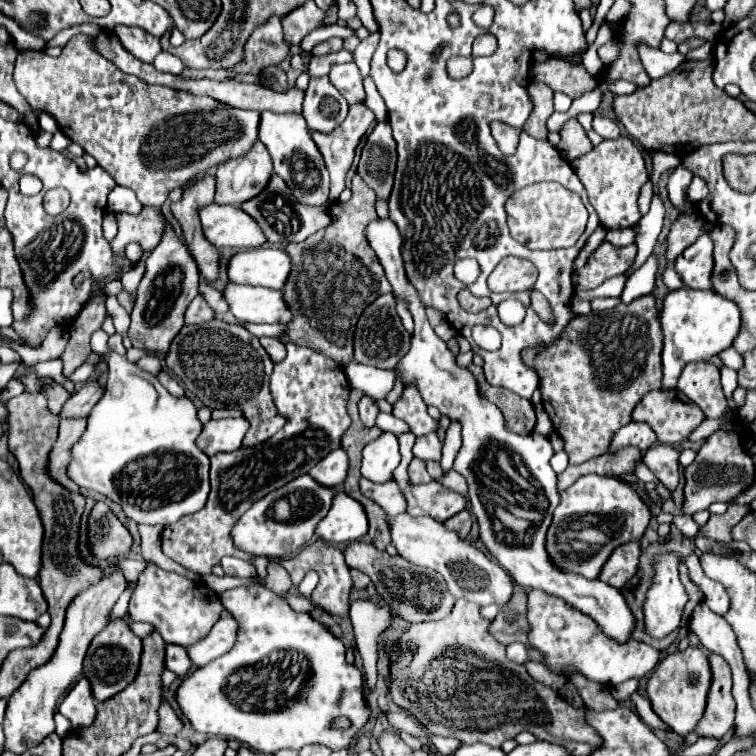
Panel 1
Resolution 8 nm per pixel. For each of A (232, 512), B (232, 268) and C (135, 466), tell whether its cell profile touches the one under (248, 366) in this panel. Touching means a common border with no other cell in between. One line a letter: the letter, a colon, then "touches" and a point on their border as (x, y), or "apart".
A: touches (276, 410)
B: apart
C: touches (192, 399)

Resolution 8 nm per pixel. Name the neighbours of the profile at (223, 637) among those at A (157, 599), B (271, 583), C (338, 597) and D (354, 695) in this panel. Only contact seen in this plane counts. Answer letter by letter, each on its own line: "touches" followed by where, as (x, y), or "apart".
A: touches (208, 631)
B: apart
C: apart
D: touches (231, 646)

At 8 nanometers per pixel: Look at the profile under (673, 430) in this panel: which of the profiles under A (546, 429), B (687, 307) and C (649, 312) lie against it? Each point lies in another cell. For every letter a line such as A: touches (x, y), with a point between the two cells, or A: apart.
A: apart
B: touches (668, 388)
C: touches (641, 399)

